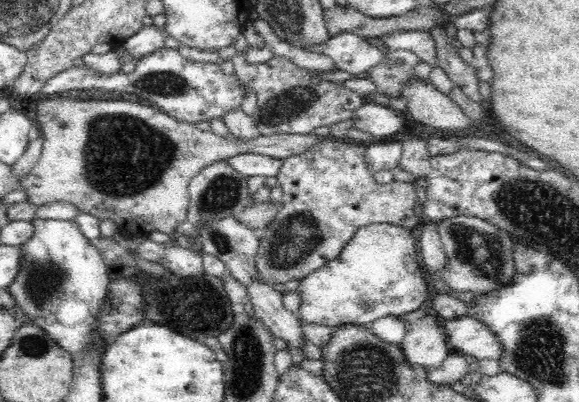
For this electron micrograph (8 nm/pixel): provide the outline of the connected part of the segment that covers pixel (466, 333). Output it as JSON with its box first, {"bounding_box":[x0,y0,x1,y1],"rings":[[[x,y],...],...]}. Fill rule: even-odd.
{"bounding_box":[441,316,501,361],"rings":[[[467,316],[441,320],[441,324],[452,351],[472,355],[479,360],[498,361],[501,357],[500,343],[496,335],[482,321]]]}

